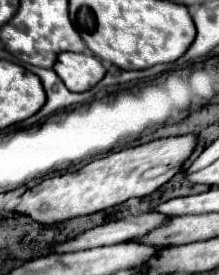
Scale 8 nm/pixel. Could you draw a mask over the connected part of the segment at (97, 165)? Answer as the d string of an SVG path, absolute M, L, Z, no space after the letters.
M184 134L184 136L174 136L174 138L152 140L136 148L110 152L102 158L92 160L78 172L42 180L38 186L22 194L20 206L16 208L16 212L26 214L40 224L58 224L68 218L94 214L104 208L122 204L132 196L140 196L140 198L148 196L180 172L182 164L194 152L196 144L198 144L196 134Z

